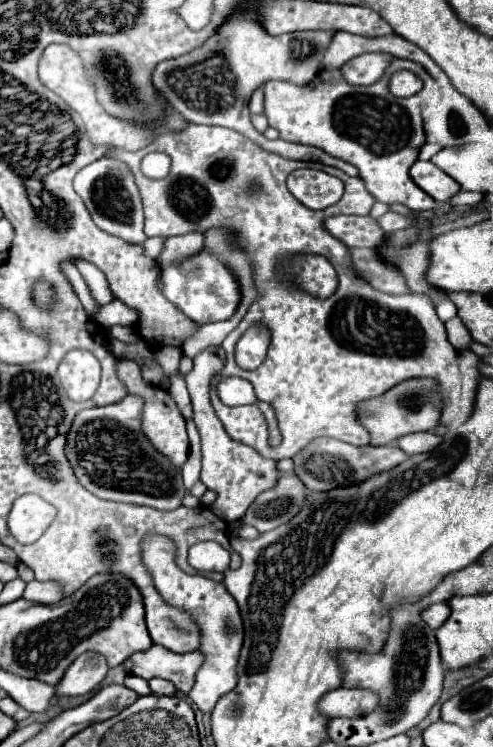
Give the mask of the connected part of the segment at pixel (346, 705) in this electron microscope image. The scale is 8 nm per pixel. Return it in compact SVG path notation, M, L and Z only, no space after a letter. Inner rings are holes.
M336 688L322 696L318 708L324 716L336 718L360 718L370 714L380 702L380 696L364 688Z

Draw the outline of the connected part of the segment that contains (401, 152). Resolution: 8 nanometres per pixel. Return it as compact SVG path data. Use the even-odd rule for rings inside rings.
M392 60L390 66L386 68L386 74L382 80L370 86L352 86L344 80L340 70L330 70L330 72L318 72L310 84L304 86L294 86L290 82L266 82L264 84L264 114L268 118L268 124L280 132L280 138L286 142L296 142L296 144L306 144L306 146L316 146L324 150L326 154L340 158L344 162L354 164L360 170L360 178L366 184L366 190L380 202L386 204L404 204L406 208L412 210L436 210L438 204L424 192L420 190L408 170L410 166L418 160L418 152L426 142L424 128L422 128L422 108L426 104L426 98L430 96L430 90L434 86L434 80L430 74L420 66L410 60ZM394 70L410 70L418 78L422 78L424 88L410 98L396 98L388 92L388 80Z

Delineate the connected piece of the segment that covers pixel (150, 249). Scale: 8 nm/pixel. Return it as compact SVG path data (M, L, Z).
M148 238L146 242L144 242L144 250L146 250L146 256L150 256L150 258L158 258L160 256L160 252L162 252L162 248L164 248L164 242L166 242L166 238Z

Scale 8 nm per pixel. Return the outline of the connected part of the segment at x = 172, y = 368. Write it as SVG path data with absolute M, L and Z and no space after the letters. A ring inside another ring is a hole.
M160 348L160 350L156 350L156 360L158 360L158 364L164 368L164 372L166 374L174 374L174 372L178 372L178 362L180 362L180 358L182 358L182 352L178 350L178 348Z

